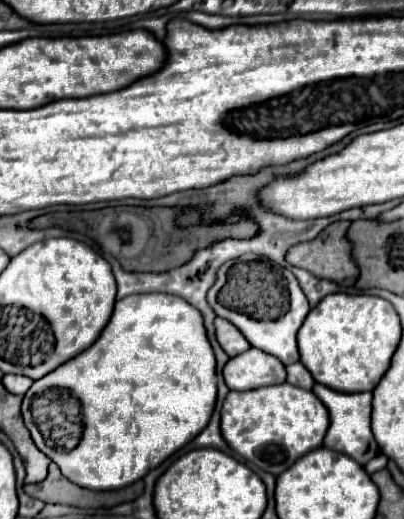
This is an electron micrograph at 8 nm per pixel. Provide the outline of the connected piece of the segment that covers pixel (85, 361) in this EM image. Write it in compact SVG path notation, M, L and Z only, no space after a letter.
M171 294L125 296L123 300L115 302L109 324L91 348L39 378L29 388L65 388L79 398L85 424L79 444L71 452L49 452L47 440L41 440L39 426L31 426L31 420L27 420L27 428L31 430L39 450L45 452L73 484L89 490L125 488L143 478L149 470L157 468L171 454L181 450L209 424L217 400L215 364L215 352L209 344L203 316L195 306Z

